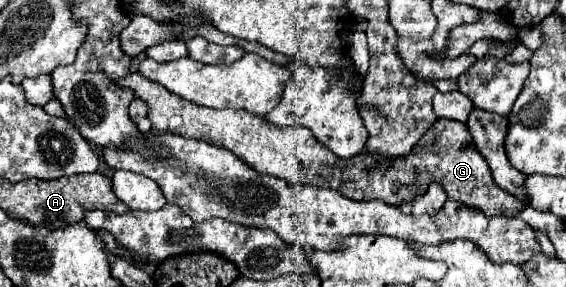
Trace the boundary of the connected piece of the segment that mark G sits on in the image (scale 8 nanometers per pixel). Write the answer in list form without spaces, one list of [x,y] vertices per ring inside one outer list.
[[[130,72],[116,82],[120,88],[130,88],[136,98],[148,106],[148,118],[152,122],[152,132],[172,132],[186,138],[196,138],[210,142],[214,146],[226,148],[246,162],[258,174],[268,174],[282,178],[290,184],[310,184],[338,190],[342,196],[352,200],[382,200],[386,204],[398,206],[402,200],[412,200],[414,196],[426,192],[430,182],[442,184],[448,198],[460,200],[462,204],[482,208],[488,216],[506,214],[514,216],[520,212],[524,202],[500,190],[490,174],[486,160],[476,152],[466,126],[456,120],[438,118],[428,132],[428,150],[420,154],[400,156],[396,160],[386,160],[378,154],[358,154],[352,158],[338,158],[326,146],[322,146],[310,130],[302,126],[278,128],[268,124],[264,118],[250,114],[246,110],[216,110],[188,102],[162,84],[146,80],[140,72]]]

